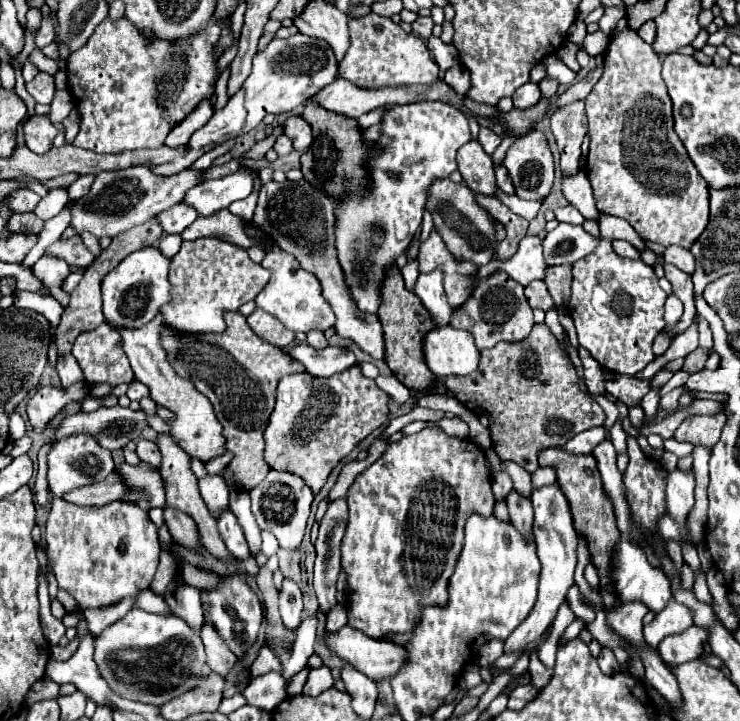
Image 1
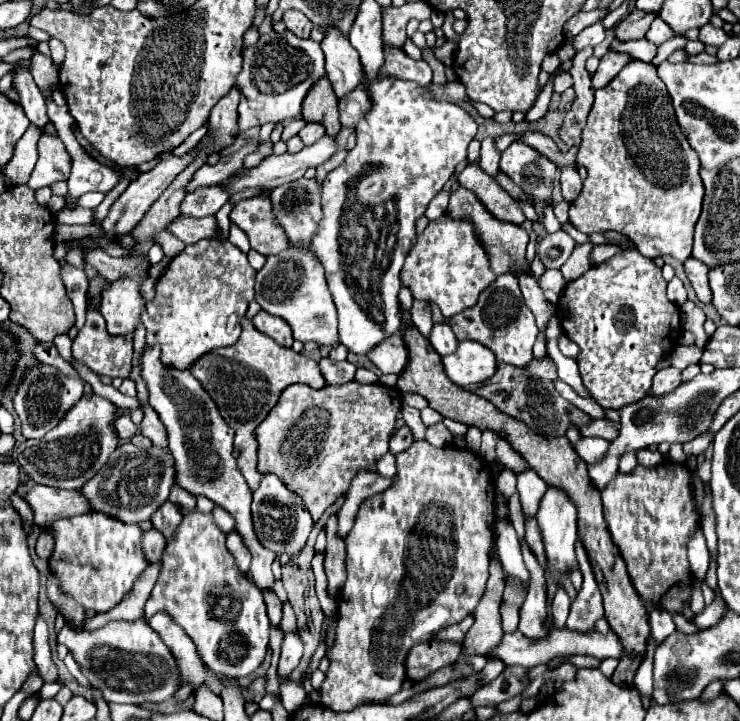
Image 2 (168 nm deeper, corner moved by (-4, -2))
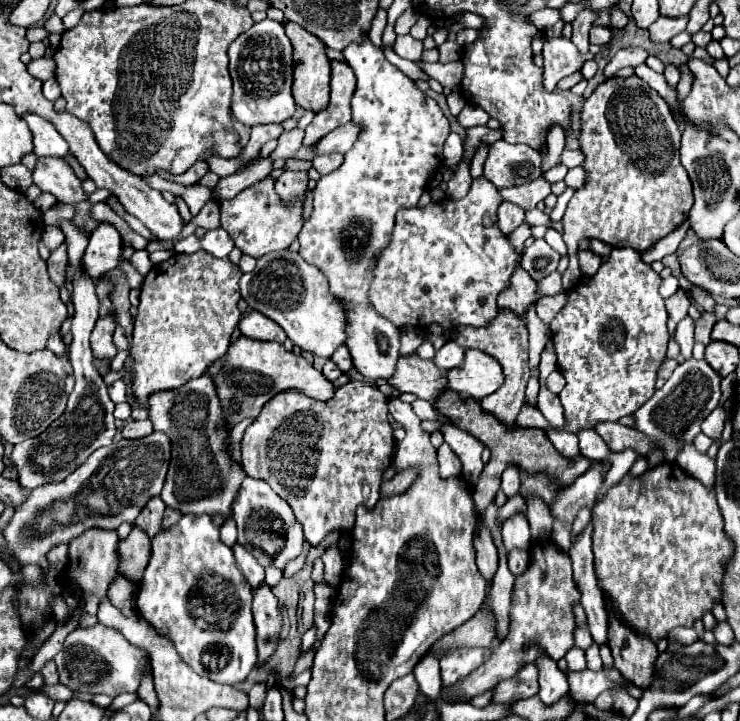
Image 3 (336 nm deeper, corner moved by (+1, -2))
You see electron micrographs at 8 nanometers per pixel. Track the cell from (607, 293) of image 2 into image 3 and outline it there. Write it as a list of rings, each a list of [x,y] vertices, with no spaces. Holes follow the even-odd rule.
[[[613,248],[609,258],[601,264],[601,268],[597,270],[597,274],[593,278],[589,278],[587,282],[579,282],[577,286],[567,290],[567,304],[559,310],[559,314],[553,318],[551,322],[551,334],[553,334],[553,342],[555,342],[555,350],[557,350],[557,366],[561,370],[561,374],[565,376],[567,384],[559,394],[559,400],[565,408],[565,430],[577,434],[581,428],[593,428],[597,422],[603,420],[619,420],[621,416],[631,416],[639,406],[643,406],[655,392],[655,378],[657,378],[657,370],[665,360],[665,352],[667,352],[667,342],[669,342],[669,330],[667,330],[667,310],[665,310],[665,300],[659,294],[659,284],[661,284],[661,276],[647,264],[641,260],[641,254],[633,248]]]

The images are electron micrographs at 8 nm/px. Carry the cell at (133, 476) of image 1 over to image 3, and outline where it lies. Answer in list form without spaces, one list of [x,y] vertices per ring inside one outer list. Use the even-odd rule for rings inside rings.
[[[153,432],[139,440],[119,440],[95,450],[67,480],[45,484],[31,490],[29,500],[15,510],[15,516],[3,530],[7,550],[25,566],[41,564],[51,546],[69,542],[85,528],[119,528],[123,522],[135,522],[143,506],[161,494],[171,456],[169,438]]]

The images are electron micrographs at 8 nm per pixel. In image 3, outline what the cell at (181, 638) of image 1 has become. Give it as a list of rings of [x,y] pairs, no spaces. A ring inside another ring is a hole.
[[[95,624],[91,628],[73,630],[63,644],[63,650],[55,656],[61,684],[73,692],[83,694],[107,694],[115,698],[121,692],[137,692],[141,678],[149,670],[149,654],[143,648],[133,646],[119,630]]]

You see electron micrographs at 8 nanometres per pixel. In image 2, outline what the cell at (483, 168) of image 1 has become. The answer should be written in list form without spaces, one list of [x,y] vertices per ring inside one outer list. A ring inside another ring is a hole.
[[[468,164],[464,172],[456,174],[456,180],[462,188],[472,190],[494,218],[502,222],[514,222],[518,226],[526,220],[522,216],[522,210],[518,208],[518,202],[478,164]]]

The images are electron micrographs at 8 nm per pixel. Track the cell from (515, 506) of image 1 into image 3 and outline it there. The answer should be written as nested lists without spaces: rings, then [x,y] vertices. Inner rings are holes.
[[[545,650],[539,652],[535,666],[539,670],[539,698],[545,704],[555,704],[557,700],[561,700],[569,694],[565,674],[559,670],[557,662]]]

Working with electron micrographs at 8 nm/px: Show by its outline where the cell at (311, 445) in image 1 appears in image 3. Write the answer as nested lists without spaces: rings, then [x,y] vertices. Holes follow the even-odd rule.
[[[355,380],[337,388],[335,396],[327,402],[313,400],[297,390],[285,390],[273,396],[257,420],[253,420],[245,430],[241,444],[243,470],[247,476],[267,480],[271,488],[277,488],[277,492],[289,500],[309,544],[319,544],[323,536],[333,528],[351,530],[357,506],[363,504],[369,508],[379,500],[381,478],[385,468],[391,464],[395,448],[393,430],[387,420],[387,404],[389,396],[383,394],[375,384]]]

